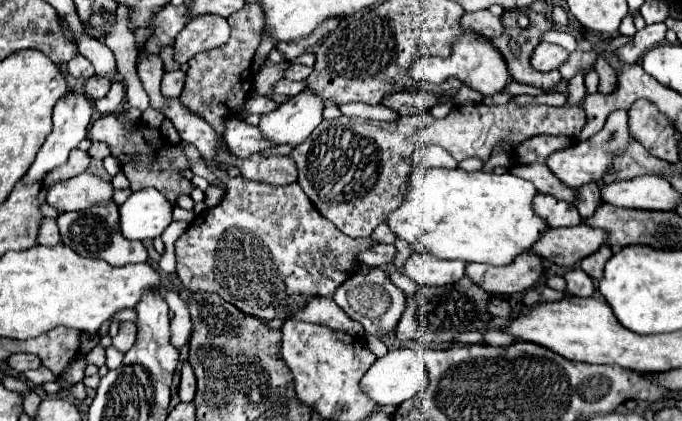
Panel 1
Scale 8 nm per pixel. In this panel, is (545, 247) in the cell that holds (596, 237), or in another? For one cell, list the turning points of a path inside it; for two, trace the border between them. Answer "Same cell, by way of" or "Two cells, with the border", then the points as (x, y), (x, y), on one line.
Same cell, by way of (571, 242)

